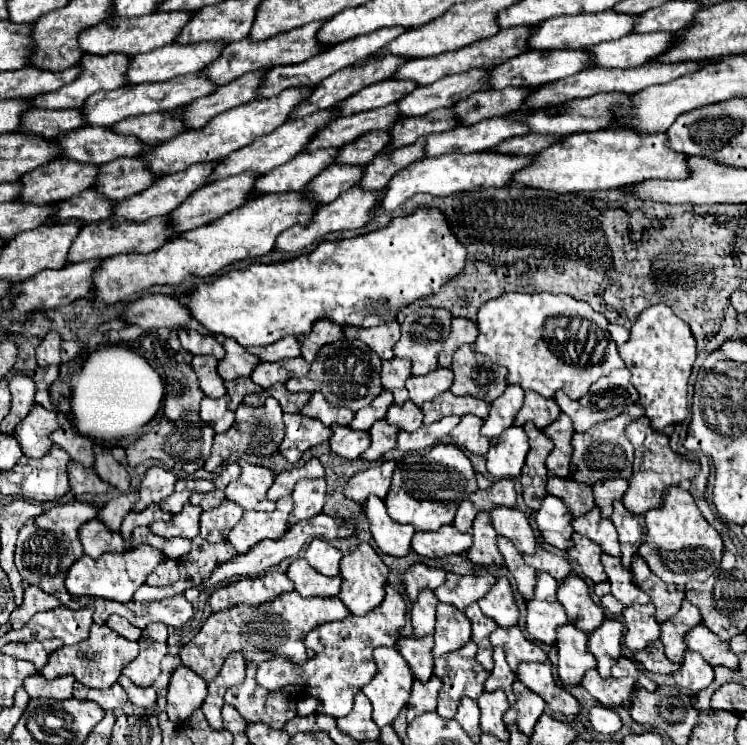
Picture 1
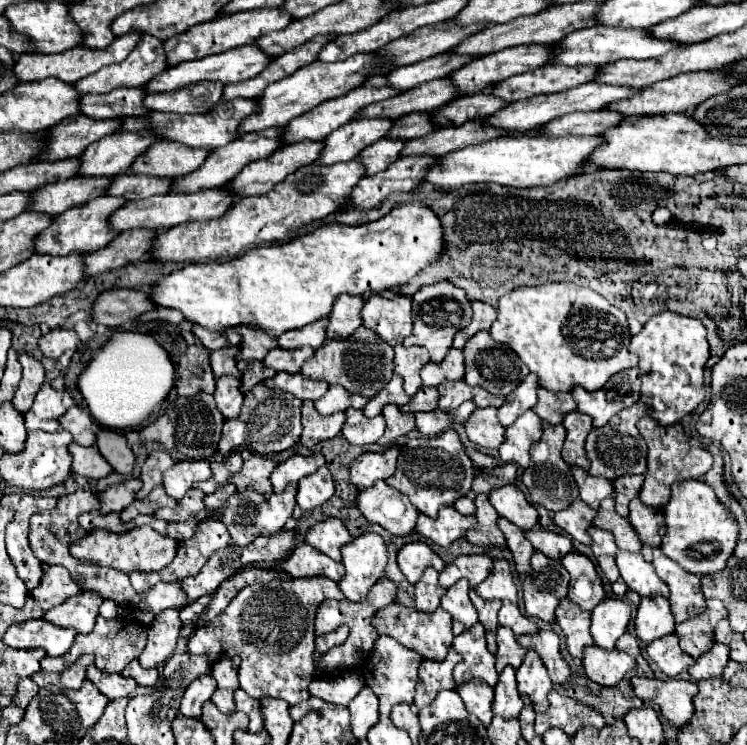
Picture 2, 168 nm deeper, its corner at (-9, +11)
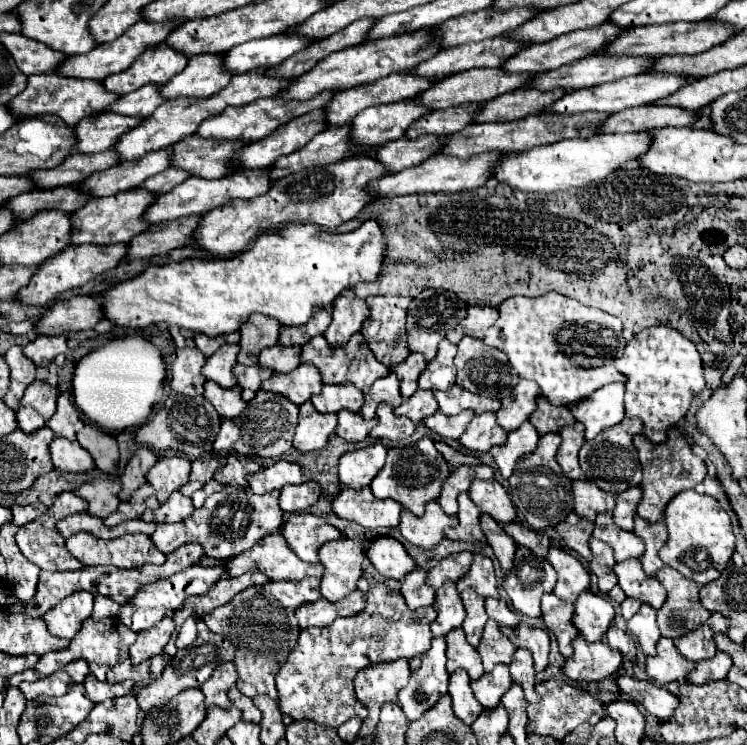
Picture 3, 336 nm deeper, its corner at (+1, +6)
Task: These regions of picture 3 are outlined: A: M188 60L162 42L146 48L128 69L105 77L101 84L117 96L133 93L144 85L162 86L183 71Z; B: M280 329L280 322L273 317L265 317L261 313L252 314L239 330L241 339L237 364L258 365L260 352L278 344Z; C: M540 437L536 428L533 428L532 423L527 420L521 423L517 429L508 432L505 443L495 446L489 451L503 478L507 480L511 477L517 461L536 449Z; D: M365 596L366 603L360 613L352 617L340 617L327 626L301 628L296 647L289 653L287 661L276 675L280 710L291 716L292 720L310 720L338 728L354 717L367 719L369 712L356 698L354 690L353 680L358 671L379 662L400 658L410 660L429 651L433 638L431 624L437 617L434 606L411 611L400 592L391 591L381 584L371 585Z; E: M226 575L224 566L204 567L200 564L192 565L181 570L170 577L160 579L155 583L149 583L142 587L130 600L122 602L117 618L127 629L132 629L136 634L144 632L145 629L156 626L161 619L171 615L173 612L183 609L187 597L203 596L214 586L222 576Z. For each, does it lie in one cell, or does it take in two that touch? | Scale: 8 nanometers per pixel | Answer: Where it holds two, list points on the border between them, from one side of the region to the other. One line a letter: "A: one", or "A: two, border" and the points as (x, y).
A: one
B: one
C: one
D: one
E: one

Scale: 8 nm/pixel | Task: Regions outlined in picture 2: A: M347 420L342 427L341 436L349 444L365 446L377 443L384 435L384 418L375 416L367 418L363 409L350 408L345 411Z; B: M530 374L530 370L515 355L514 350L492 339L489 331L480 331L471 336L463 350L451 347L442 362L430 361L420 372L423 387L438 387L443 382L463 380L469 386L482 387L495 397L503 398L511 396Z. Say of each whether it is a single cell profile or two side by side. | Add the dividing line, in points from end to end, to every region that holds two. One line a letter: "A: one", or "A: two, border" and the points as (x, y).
A: one
B: two, border (463, 350), (464, 365), (463, 379)

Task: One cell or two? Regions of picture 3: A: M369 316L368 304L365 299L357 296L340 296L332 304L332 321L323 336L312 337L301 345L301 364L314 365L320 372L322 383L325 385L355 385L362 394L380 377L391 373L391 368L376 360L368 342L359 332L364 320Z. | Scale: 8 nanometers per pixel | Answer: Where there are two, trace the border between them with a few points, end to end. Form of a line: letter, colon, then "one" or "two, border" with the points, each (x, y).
A: two, border (358, 332), (343, 345), (339, 346), (331, 346), (322, 336)

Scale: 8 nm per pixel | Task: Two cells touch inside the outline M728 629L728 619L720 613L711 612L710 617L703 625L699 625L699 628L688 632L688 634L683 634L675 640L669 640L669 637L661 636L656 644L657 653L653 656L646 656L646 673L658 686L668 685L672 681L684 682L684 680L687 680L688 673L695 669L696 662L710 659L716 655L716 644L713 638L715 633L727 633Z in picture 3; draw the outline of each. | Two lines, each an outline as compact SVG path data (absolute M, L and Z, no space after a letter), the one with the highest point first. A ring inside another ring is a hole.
M711 612L708 620L699 628L673 640L674 646L684 658L694 663L710 659L717 652L713 636L717 632L727 633L728 629L728 619L720 613Z
M661 636L656 644L657 653L653 656L646 656L646 673L658 686L665 686L668 683L684 682L696 663L689 661L676 650L673 640Z

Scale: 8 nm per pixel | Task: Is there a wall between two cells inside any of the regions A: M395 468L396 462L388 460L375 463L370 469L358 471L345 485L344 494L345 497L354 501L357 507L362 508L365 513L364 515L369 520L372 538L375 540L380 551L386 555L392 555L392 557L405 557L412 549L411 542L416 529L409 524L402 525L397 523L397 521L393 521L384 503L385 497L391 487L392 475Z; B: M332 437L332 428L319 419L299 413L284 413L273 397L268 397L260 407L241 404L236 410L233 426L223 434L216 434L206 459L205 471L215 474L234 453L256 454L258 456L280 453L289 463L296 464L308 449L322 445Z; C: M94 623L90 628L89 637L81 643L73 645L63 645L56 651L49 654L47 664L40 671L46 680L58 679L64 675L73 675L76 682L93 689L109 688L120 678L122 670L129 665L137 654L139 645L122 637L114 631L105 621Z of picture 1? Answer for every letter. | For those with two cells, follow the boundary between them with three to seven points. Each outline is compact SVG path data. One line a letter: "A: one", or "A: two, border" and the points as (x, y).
A: two, border (383, 500), (372, 494), (361, 506)
B: two, border (284, 413), (281, 416), (283, 438), (277, 447), (278, 451)
C: one

